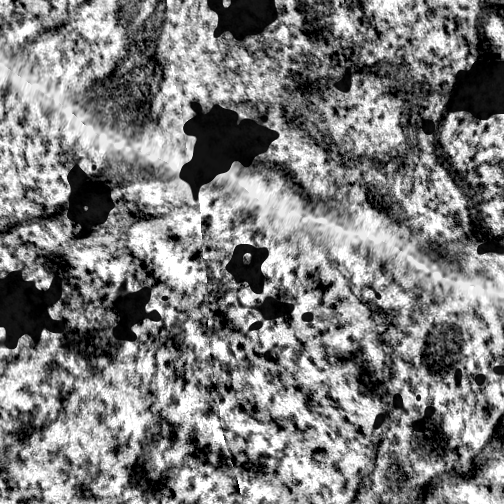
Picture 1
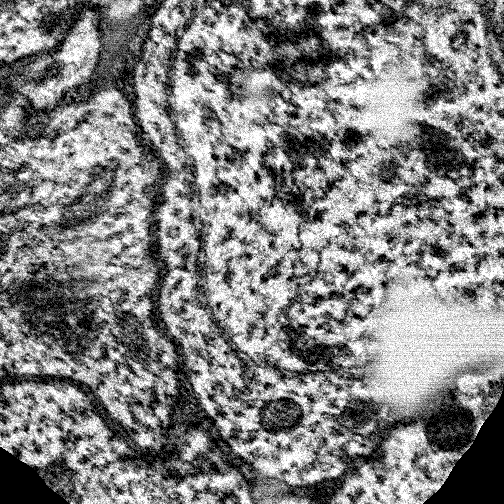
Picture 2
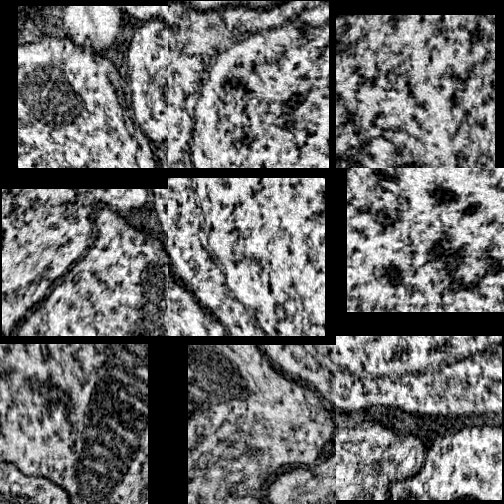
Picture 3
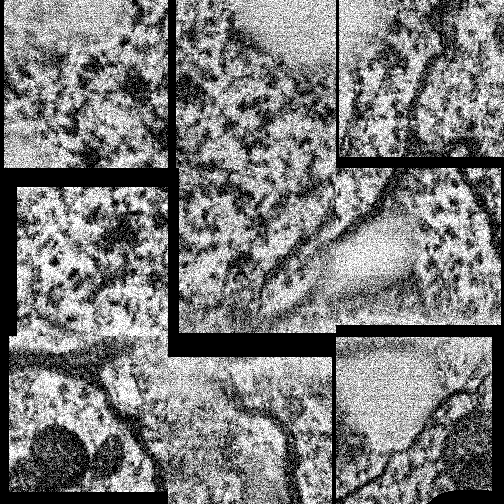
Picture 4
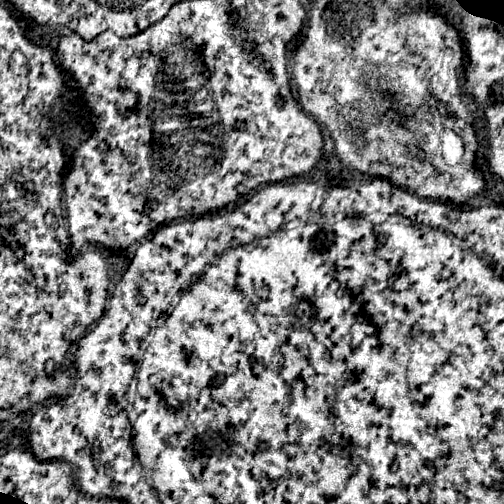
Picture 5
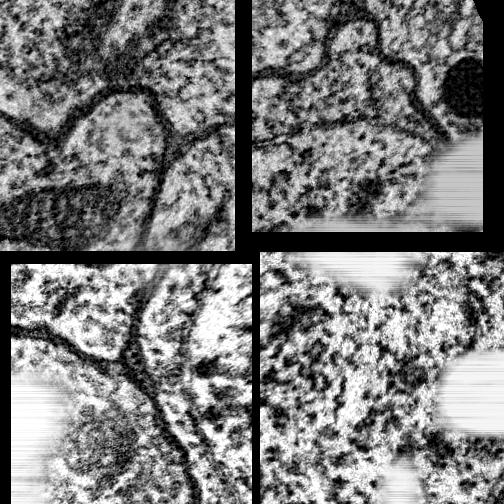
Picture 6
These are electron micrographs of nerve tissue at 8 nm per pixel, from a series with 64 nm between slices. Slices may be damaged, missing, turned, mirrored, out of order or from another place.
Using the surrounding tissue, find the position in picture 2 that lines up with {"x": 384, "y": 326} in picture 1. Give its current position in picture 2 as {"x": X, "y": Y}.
{"x": 260, "y": 368}

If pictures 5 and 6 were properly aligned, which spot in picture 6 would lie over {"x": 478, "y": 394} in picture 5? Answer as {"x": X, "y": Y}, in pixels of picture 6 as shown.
{"x": 364, "y": 501}

